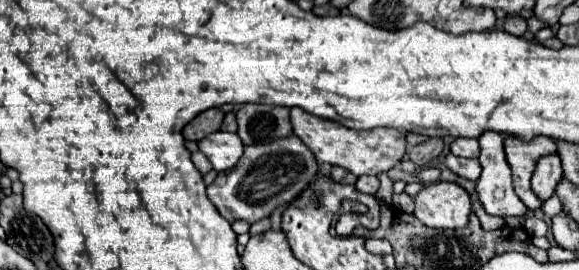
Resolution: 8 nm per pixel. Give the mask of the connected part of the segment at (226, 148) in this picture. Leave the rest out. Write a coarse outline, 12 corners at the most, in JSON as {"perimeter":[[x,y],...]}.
{"perimeter":[[207,135],[199,149],[217,173],[233,169],[243,155],[239,135]]}

